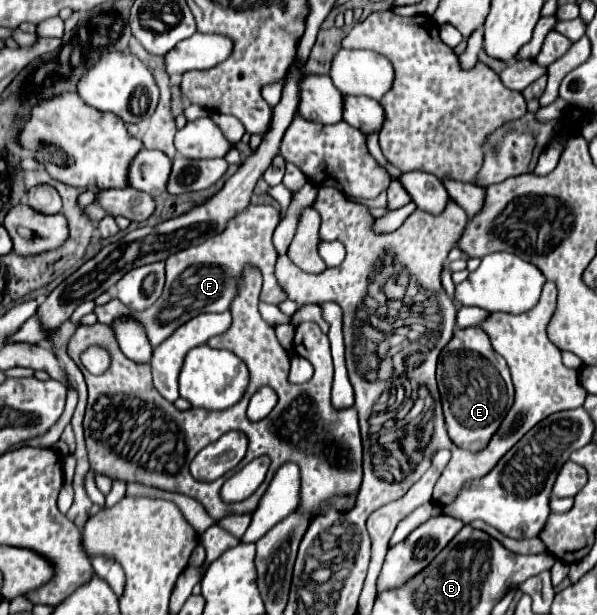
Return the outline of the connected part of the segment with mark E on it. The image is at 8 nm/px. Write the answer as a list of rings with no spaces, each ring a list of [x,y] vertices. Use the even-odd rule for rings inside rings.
[[[482,328],[456,330],[454,338],[446,344],[438,358],[436,378],[450,440],[464,450],[480,452],[488,446],[506,412],[514,404],[514,384],[506,360],[496,354]]]

